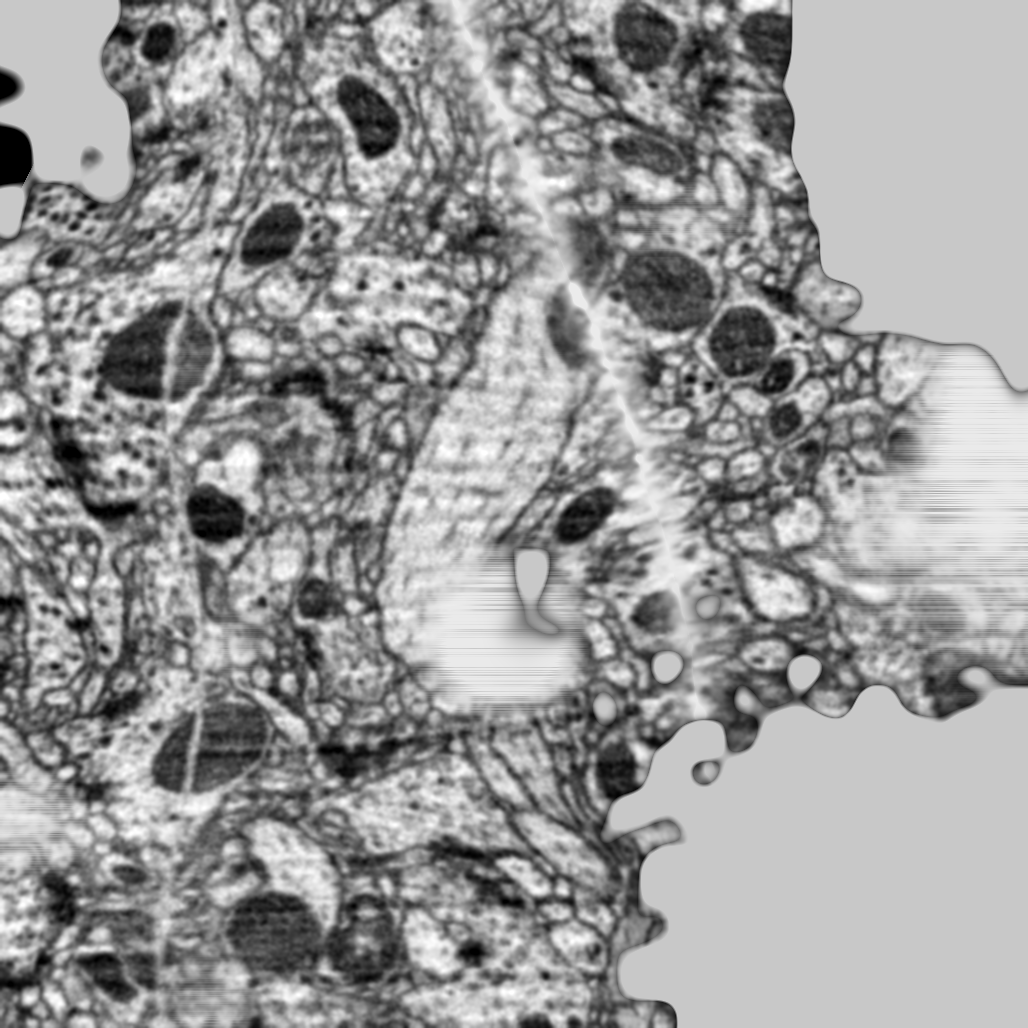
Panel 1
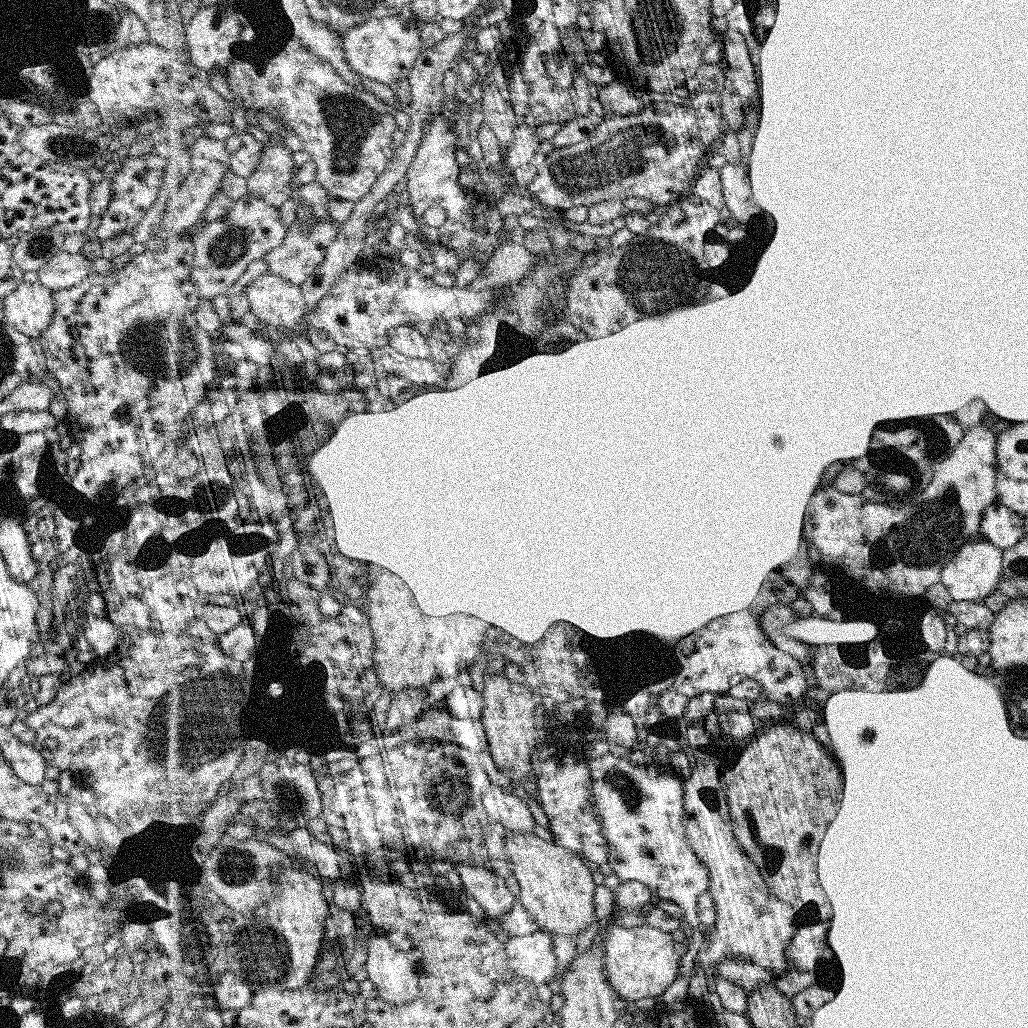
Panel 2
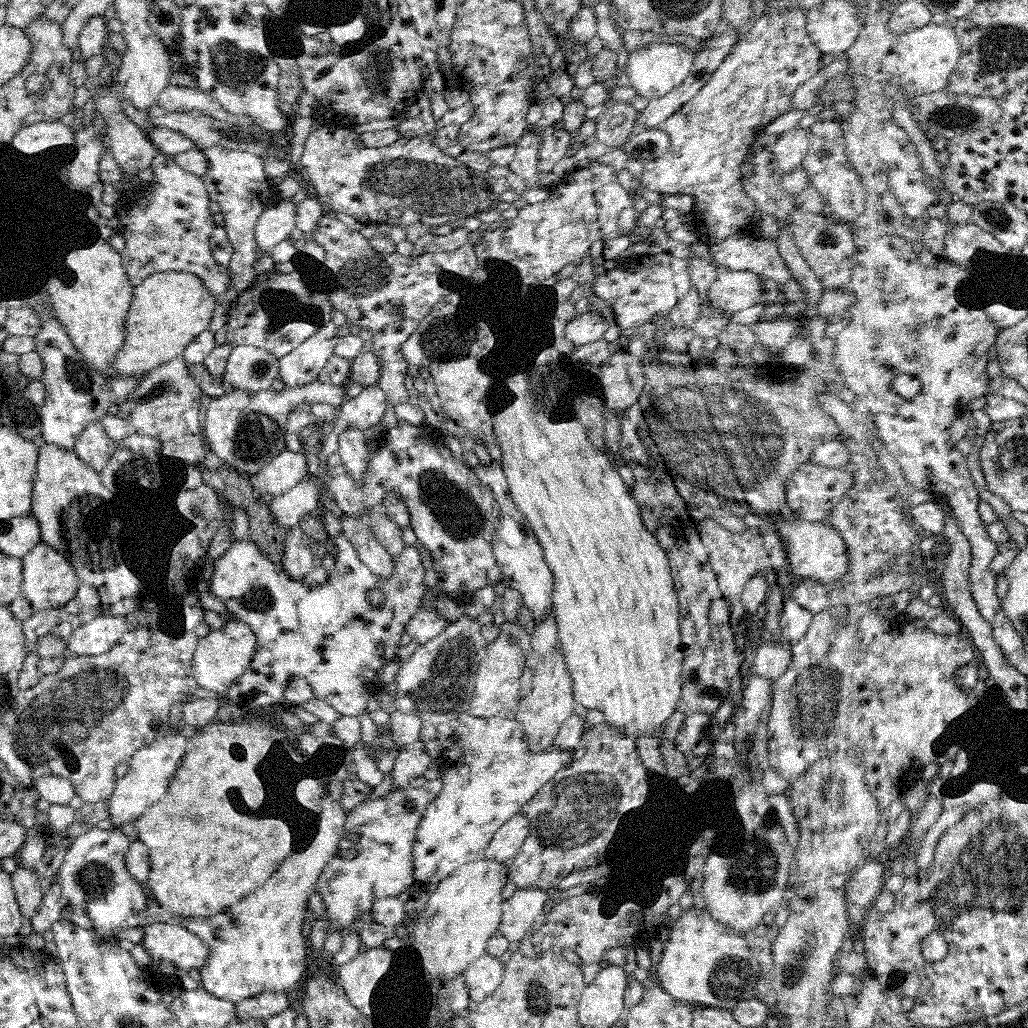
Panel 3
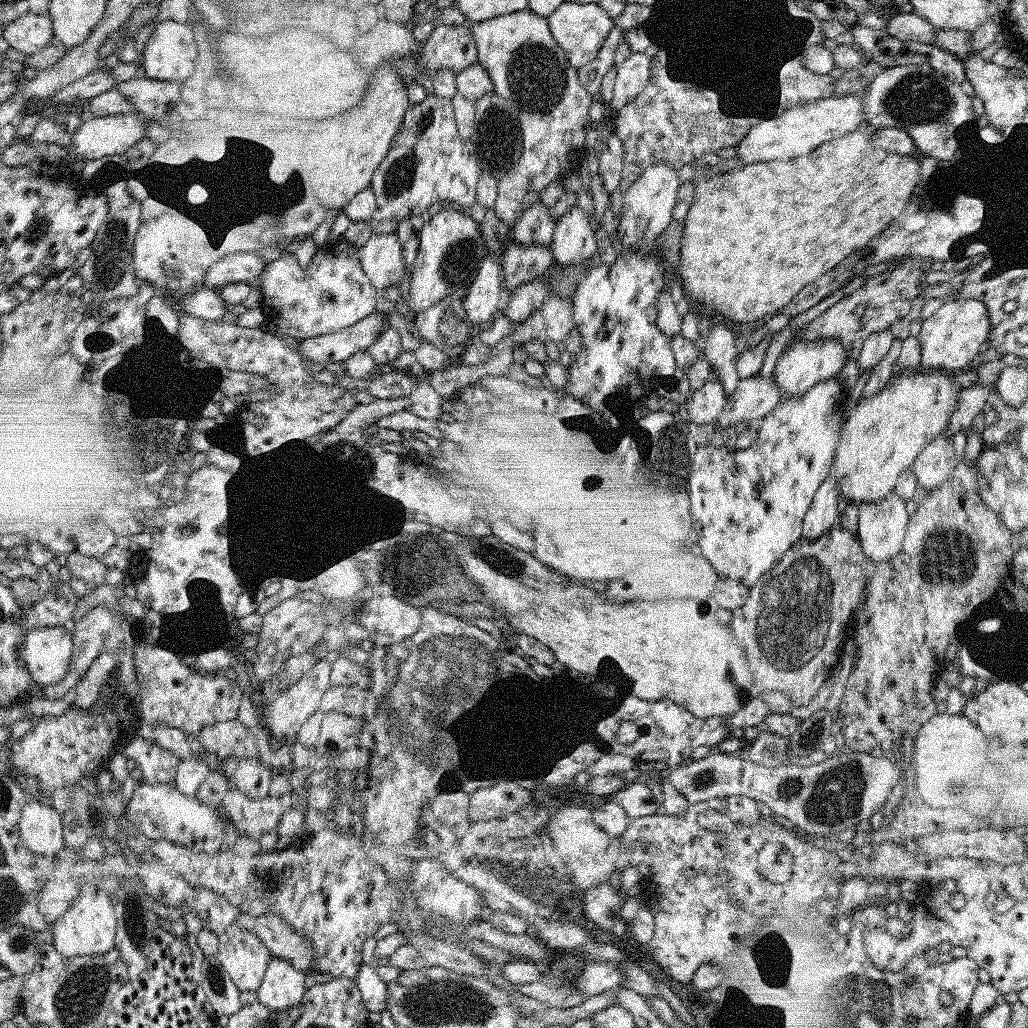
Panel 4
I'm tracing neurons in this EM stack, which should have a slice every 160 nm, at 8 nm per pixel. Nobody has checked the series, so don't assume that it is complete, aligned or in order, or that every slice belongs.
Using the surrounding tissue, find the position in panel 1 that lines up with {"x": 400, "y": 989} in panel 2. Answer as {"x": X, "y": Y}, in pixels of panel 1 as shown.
{"x": 453, "y": 979}

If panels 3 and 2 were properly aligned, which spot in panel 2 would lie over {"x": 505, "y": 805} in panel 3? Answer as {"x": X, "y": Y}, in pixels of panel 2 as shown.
{"x": 528, "y": 786}

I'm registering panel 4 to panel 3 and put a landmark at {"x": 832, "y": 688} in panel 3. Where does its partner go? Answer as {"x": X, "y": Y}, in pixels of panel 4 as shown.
{"x": 699, "y": 849}

